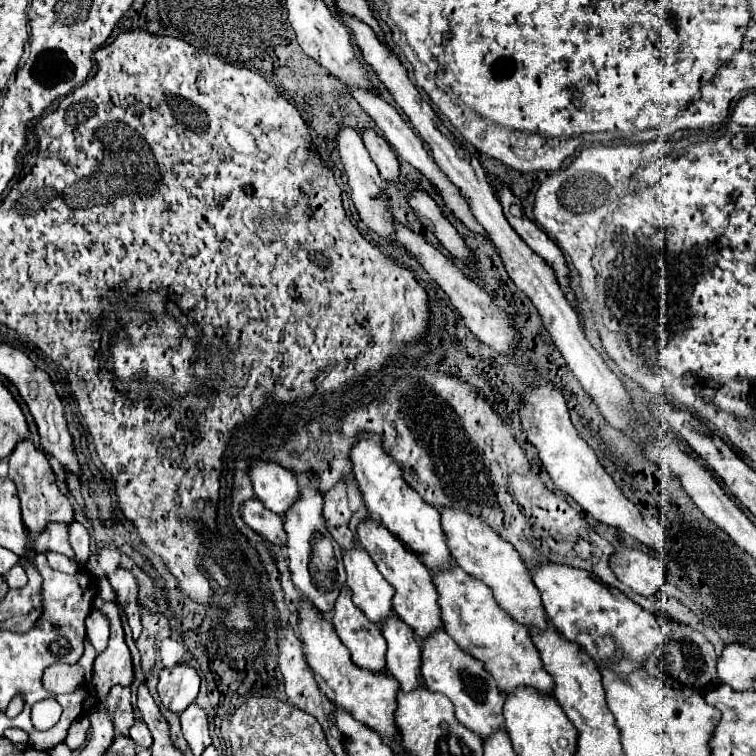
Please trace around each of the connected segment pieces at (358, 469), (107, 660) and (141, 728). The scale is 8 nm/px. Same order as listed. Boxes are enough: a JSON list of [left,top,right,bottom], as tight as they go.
[[352,434,454,570],[92,598,132,698],[130,722,152,748]]

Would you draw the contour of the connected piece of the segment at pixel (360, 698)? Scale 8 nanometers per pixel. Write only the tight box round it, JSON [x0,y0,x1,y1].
[298,600,398,740]

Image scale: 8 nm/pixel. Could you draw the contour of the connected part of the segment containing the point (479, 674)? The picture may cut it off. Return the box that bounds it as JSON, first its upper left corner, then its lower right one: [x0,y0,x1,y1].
[422,630,504,740]

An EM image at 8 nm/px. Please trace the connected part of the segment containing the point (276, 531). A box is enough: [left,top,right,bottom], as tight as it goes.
[242,500,286,546]

